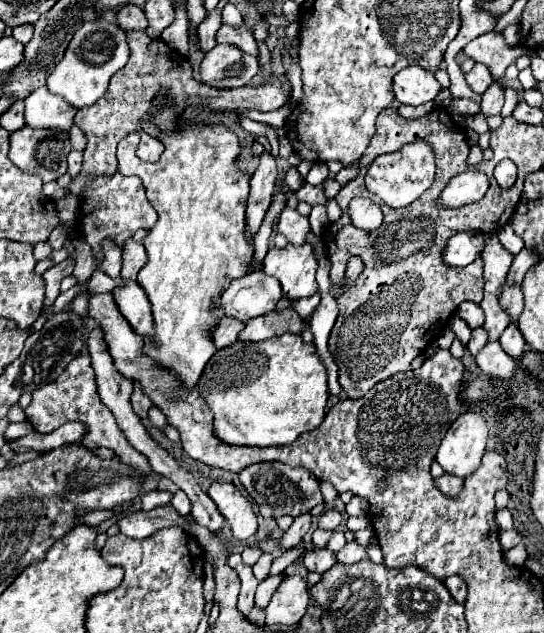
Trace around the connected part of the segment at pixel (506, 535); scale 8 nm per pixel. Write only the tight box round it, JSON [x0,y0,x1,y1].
[501,530,523,550]

